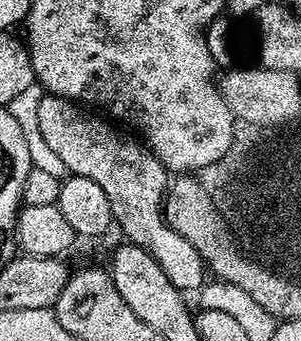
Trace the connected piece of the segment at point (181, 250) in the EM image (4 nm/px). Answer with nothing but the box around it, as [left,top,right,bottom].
[37,95,203,283]

